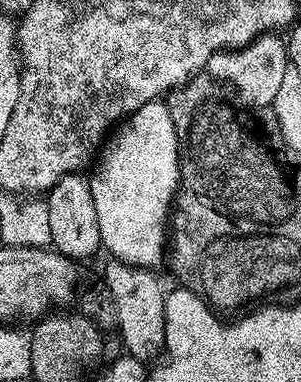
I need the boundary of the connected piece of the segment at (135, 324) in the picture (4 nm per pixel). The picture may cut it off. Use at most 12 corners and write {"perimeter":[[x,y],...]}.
{"perimeter":[[113,259],[105,285],[124,352],[149,363],[165,344],[167,289]]}

